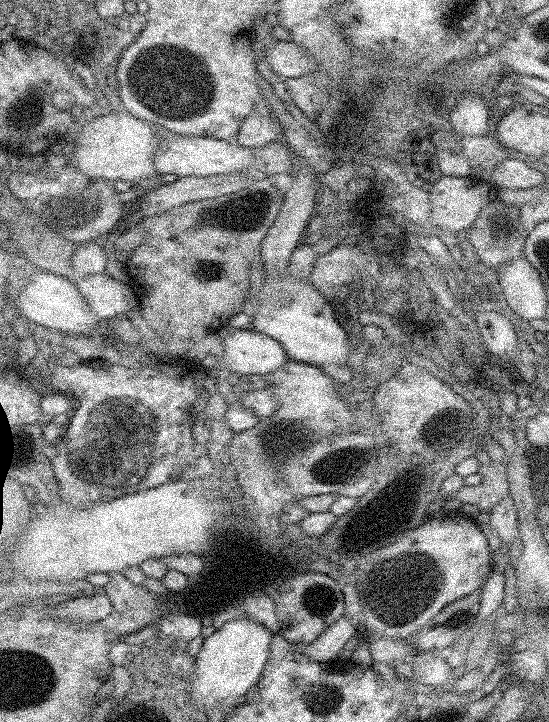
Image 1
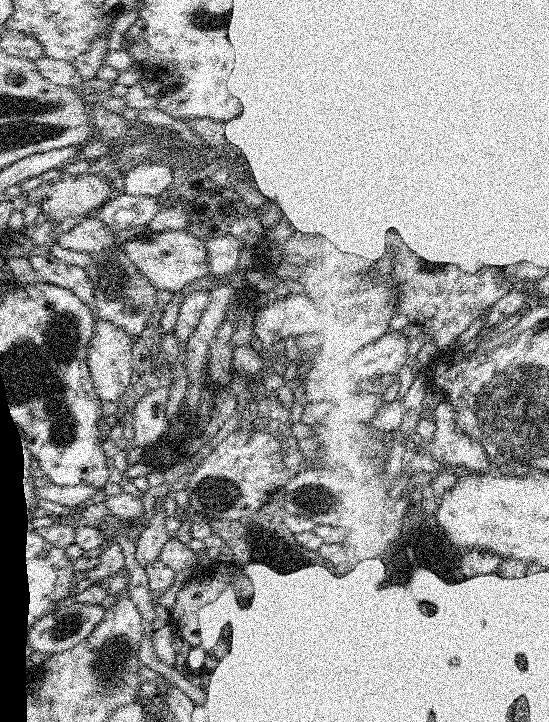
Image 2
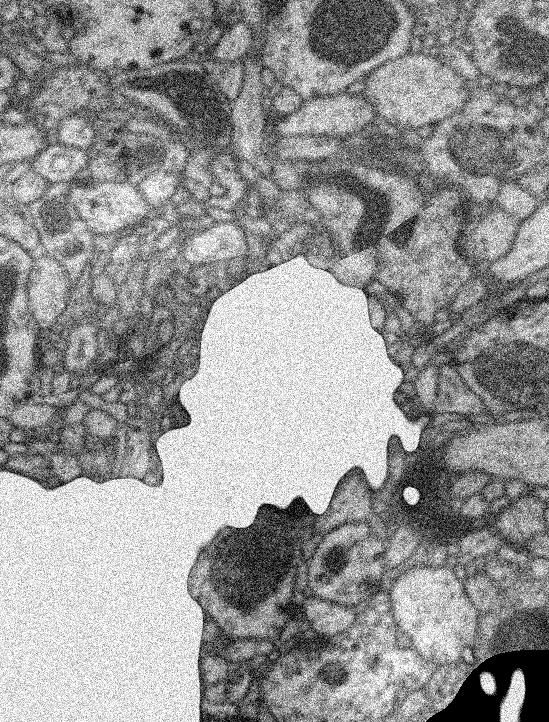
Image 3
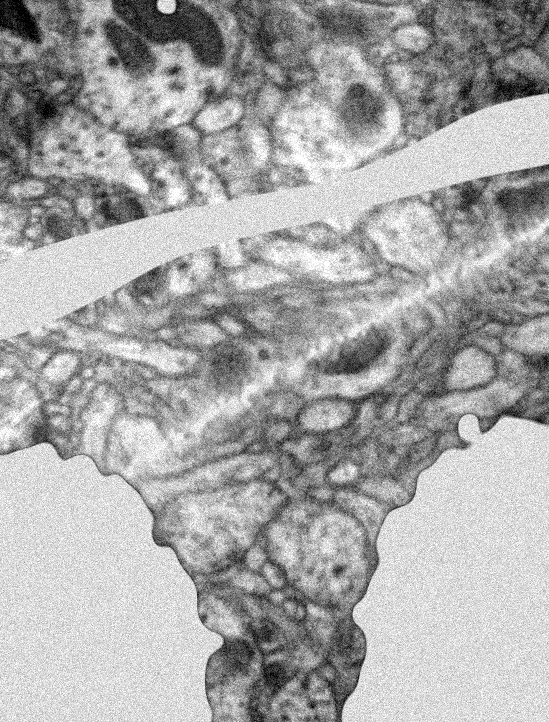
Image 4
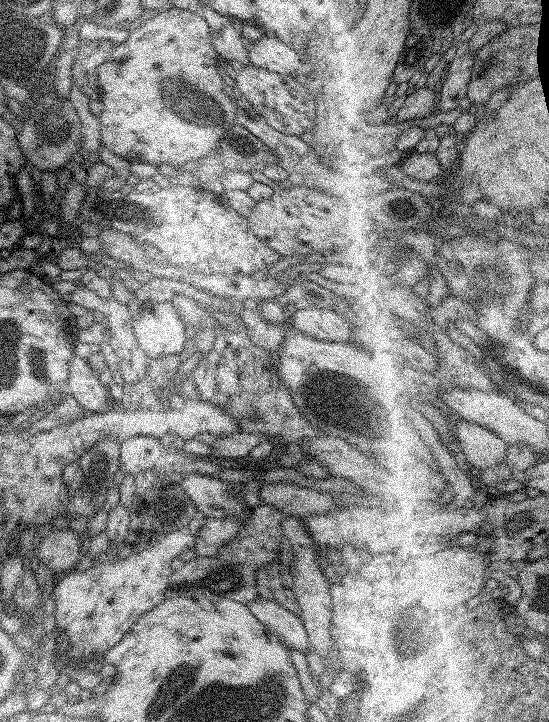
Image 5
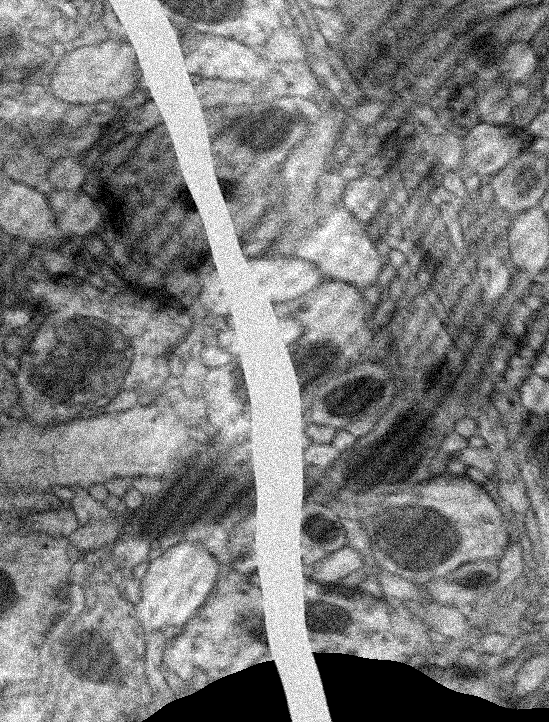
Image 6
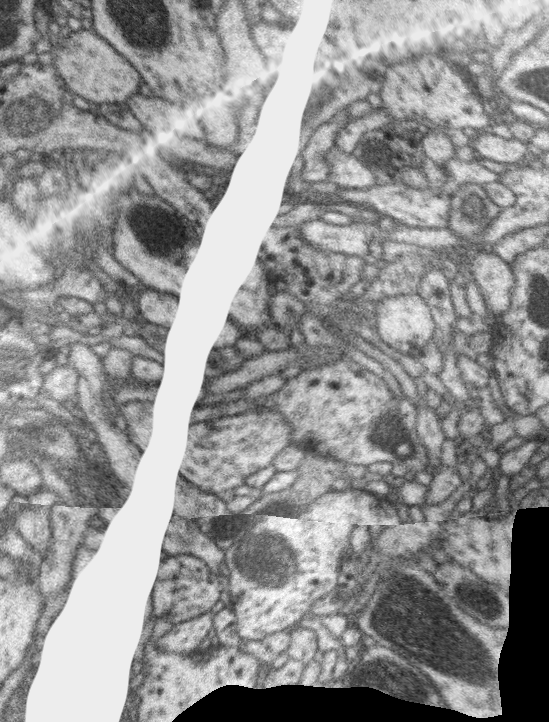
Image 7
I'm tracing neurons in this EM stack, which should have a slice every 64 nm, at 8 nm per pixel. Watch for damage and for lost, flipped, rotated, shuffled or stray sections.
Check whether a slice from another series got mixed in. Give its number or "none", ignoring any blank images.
none

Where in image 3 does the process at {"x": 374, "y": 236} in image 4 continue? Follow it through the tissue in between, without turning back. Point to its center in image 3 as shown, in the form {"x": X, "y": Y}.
{"x": 411, "y": 92}

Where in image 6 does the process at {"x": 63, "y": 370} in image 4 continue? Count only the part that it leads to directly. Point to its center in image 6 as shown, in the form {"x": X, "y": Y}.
{"x": 530, "y": 239}

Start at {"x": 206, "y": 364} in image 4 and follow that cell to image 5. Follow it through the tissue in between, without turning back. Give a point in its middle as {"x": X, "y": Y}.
{"x": 509, "y": 528}

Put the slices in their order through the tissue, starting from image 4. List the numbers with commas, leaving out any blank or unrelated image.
4, 5, 7, 3, 2, 1, 6

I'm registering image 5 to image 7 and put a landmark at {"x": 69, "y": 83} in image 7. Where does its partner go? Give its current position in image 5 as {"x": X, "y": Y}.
{"x": 479, "y": 552}

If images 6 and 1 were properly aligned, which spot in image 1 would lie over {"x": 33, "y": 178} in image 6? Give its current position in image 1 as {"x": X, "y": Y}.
{"x": 56, "y": 265}

